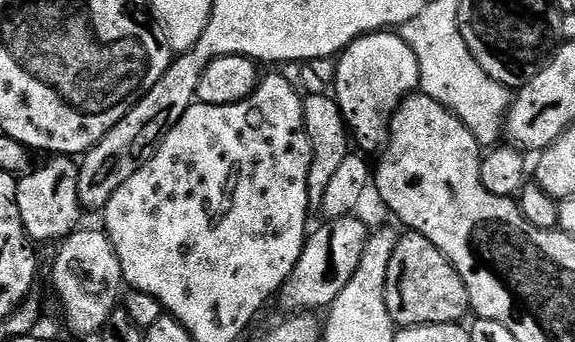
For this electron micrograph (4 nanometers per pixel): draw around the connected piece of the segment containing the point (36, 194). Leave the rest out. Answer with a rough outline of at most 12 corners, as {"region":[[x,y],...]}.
{"region":[[54,156],[18,178],[26,234],[58,244],[79,229],[79,163]]}

